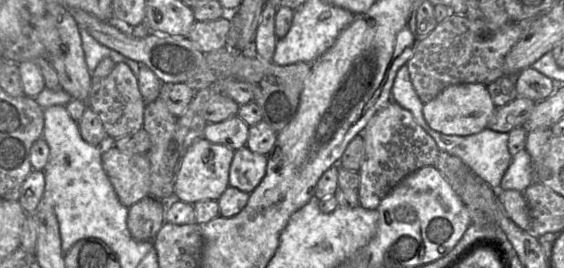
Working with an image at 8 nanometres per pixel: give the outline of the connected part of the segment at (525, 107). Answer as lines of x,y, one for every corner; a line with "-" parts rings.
517,96
508,104
495,109
487,128
508,133
513,128
522,127
528,120
534,105
533,100

